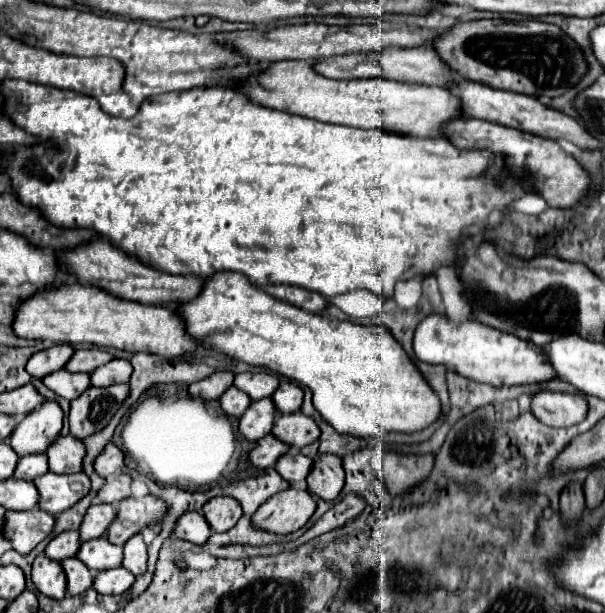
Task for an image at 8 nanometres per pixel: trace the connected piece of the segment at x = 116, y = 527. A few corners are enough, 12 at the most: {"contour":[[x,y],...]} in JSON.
{"contour":[[156,496],[124,498],[108,540],[122,546],[166,514]]}

